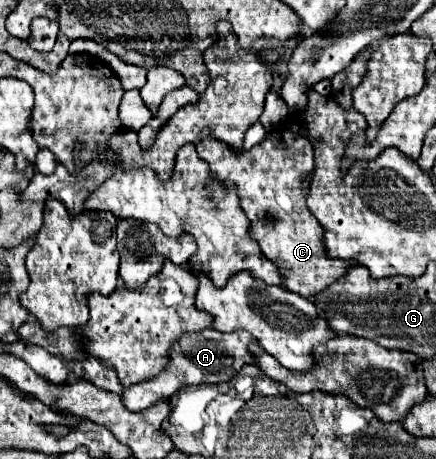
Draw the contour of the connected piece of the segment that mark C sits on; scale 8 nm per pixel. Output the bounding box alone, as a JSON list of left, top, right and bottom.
[195,131,353,299]

